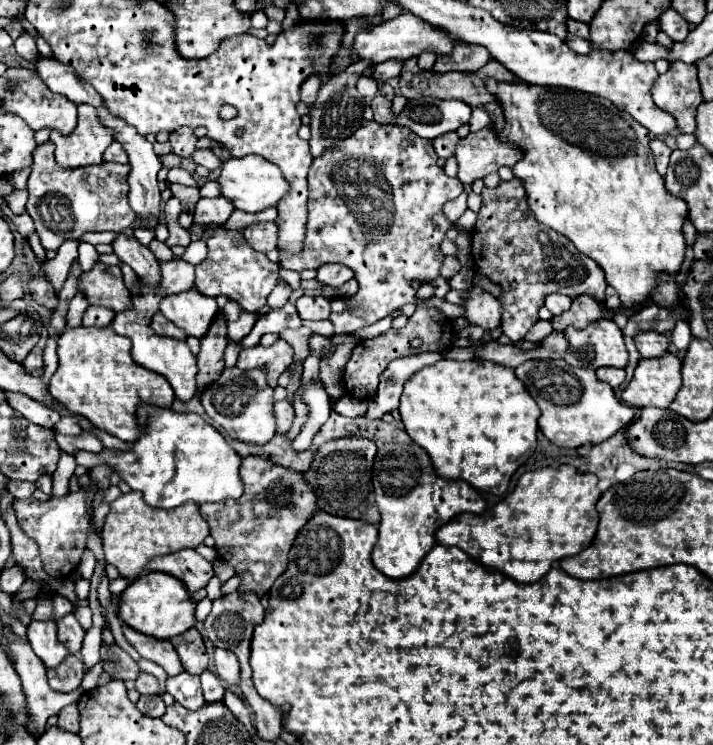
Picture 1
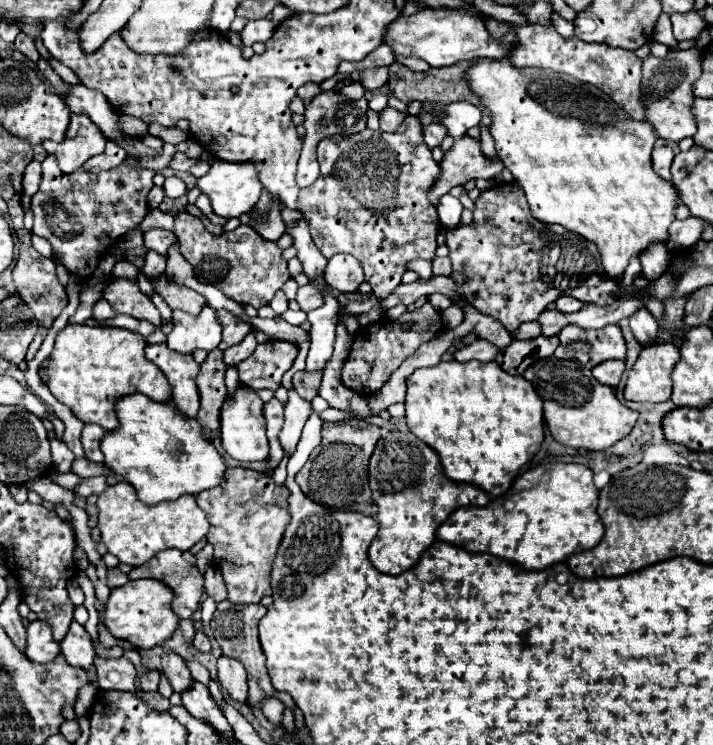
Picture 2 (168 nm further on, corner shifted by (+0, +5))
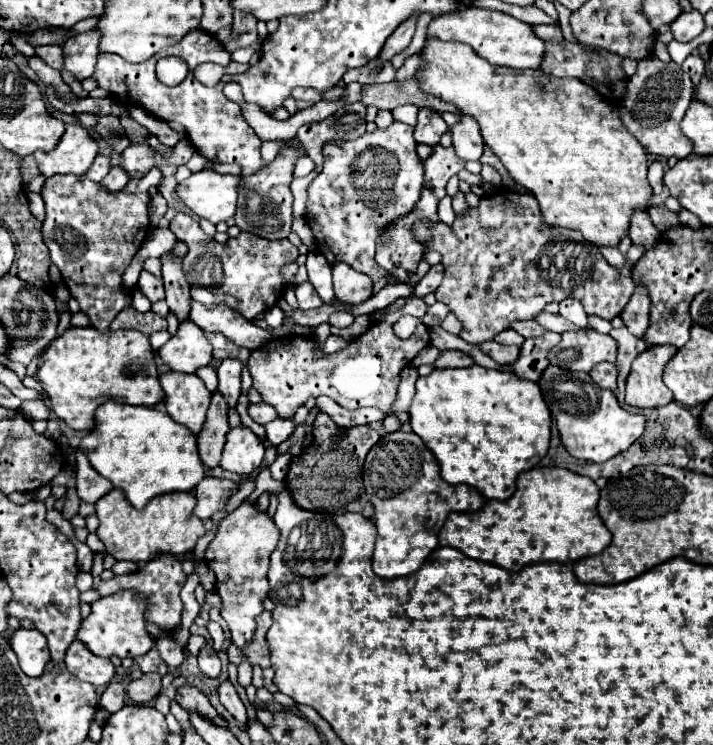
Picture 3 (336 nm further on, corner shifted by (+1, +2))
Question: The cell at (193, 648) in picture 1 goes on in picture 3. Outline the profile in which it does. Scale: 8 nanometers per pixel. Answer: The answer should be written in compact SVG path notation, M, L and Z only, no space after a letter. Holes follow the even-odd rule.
M211 641L199 653L199 669L209 679L217 679L221 675L221 661L219 661L217 653L213 651L213 643Z

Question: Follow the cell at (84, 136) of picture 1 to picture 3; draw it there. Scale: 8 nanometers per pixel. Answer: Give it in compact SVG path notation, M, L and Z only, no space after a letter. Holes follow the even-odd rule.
M67 125L59 145L49 153L33 153L43 177L77 175L81 177L97 157L95 139L81 125Z

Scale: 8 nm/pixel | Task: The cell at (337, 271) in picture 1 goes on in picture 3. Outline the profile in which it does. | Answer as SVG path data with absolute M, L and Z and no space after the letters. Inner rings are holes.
M339 263L333 265L333 289L341 303L363 303L373 295L373 281L349 265Z

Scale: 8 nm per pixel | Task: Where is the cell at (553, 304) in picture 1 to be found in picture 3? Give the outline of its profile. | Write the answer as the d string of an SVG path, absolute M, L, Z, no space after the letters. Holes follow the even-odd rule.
M565 299L559 305L561 305L561 309L559 309L561 317L565 317L567 321L571 321L573 325L577 325L581 329L587 329L587 315L583 311L583 305L579 305L579 301Z

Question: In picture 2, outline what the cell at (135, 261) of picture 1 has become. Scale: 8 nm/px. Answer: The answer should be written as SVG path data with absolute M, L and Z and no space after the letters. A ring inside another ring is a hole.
M160 274L158 278L152 278L150 284L154 286L156 294L162 296L172 310L178 308L178 310L184 310L184 312L190 312L190 314L198 314L200 306L206 304L204 298L198 292L170 280L166 274Z

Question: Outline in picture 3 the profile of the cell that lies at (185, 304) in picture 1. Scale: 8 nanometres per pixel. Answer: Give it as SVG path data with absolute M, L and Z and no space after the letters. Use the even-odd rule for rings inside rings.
M193 321L179 325L177 335L159 349L159 357L171 371L179 373L195 373L213 359L211 343Z

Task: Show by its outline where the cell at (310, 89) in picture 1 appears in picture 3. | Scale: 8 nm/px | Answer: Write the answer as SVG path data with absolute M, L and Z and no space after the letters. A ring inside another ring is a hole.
M295 87L295 89L291 91L291 95L293 95L297 101L301 101L301 103L313 105L313 103L321 101L321 95L323 95L323 93L315 91L315 89L307 89L307 87Z

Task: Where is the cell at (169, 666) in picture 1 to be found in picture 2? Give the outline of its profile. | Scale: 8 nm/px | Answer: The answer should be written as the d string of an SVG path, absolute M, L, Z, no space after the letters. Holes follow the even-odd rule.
M174 652L162 654L162 670L164 670L168 682L172 684L174 692L180 692L192 684L192 676L186 666L186 660Z

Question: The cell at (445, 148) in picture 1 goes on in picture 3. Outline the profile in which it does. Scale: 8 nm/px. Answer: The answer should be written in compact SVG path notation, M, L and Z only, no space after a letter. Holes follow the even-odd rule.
M419 109L417 125L415 125L415 141L425 145L437 145L441 135L447 131L447 123L443 117L433 109Z

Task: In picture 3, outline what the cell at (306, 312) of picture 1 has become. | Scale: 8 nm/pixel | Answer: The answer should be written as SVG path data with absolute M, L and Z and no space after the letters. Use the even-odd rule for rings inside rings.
M309 281L299 283L295 287L295 295L297 295L297 301L299 301L299 309L317 309L317 307L323 305L321 297L317 295L315 287Z

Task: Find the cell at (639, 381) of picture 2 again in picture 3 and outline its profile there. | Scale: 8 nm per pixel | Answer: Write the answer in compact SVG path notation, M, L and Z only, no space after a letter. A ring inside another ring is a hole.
M671 343L647 347L633 361L631 373L627 377L625 403L631 407L661 407L673 401L673 393L663 383L661 375L667 361L677 353Z

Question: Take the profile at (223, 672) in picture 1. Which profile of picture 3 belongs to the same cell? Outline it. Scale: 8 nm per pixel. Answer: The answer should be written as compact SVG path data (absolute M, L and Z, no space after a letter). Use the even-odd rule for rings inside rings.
M223 681L223 683L221 683L221 687L219 687L219 699L221 699L223 707L231 713L231 717L233 717L235 721L239 721L239 723L243 723L243 725L247 723L245 705L243 705L243 701L239 699L239 695L237 695L237 691L235 691L235 687L233 687L231 681Z

